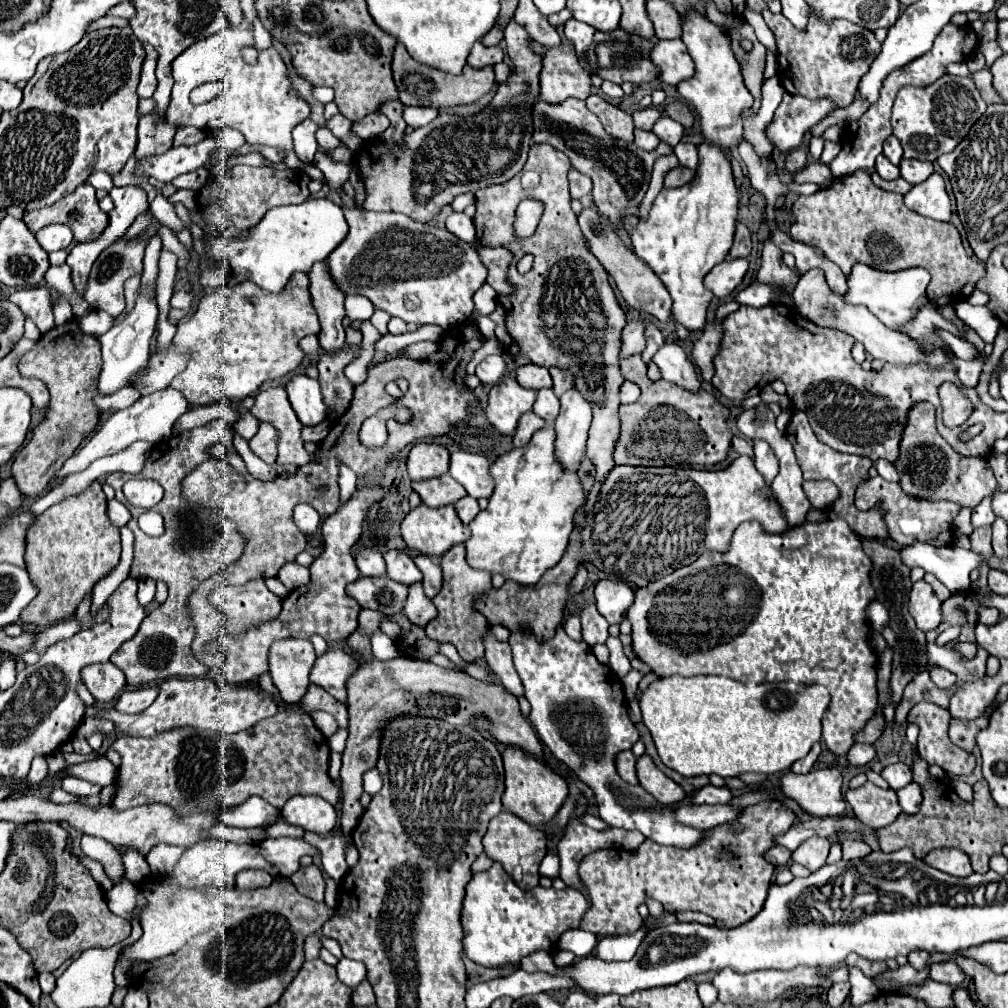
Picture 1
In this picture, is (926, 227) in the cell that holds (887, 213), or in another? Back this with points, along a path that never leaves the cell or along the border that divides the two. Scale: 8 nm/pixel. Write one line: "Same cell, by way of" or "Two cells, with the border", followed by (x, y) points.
Same cell, by way of (886, 217)

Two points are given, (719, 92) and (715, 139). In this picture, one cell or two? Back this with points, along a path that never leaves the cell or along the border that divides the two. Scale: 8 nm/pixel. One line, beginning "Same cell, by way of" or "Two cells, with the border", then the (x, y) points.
Same cell, by way of (711, 134)

